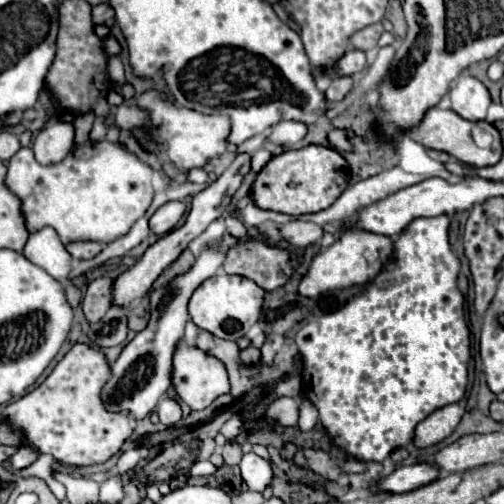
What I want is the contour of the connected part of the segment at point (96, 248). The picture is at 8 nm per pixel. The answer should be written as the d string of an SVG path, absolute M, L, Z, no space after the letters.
M76 241L76 243L66 245L66 251L76 259L92 259L102 251L102 247L104 245L96 241Z

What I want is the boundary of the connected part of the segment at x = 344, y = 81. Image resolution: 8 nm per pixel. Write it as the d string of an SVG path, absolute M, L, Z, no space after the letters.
M334 77L330 87L324 91L324 97L328 103L336 103L336 101L342 101L350 89L352 89L350 77Z

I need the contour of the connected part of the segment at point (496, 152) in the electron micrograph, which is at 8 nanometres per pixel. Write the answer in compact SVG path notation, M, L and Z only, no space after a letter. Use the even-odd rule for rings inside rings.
M430 109L430 113L426 113L426 117L422 119L422 125L418 125L418 129L414 129L414 133L410 133L410 137L414 141L420 141L424 147L430 147L430 149L438 149L438 151L444 151L448 155L452 155L454 159L466 163L466 165L472 165L472 167L490 167L490 165L496 165L502 157L502 139L500 139L500 133L494 125L486 123L486 121L478 121L478 123L472 123L468 119L462 119L456 111L450 111L450 109ZM474 127L480 127L484 131L488 131L494 141L490 147L486 149L480 149L474 141L472 141L472 129Z

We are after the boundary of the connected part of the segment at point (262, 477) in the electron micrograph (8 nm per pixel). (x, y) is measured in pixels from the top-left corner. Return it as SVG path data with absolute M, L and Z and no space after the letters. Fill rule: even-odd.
M254 451L246 453L240 461L240 473L242 473L242 481L250 491L258 491L262 493L268 485L272 485L272 463L258 457Z

